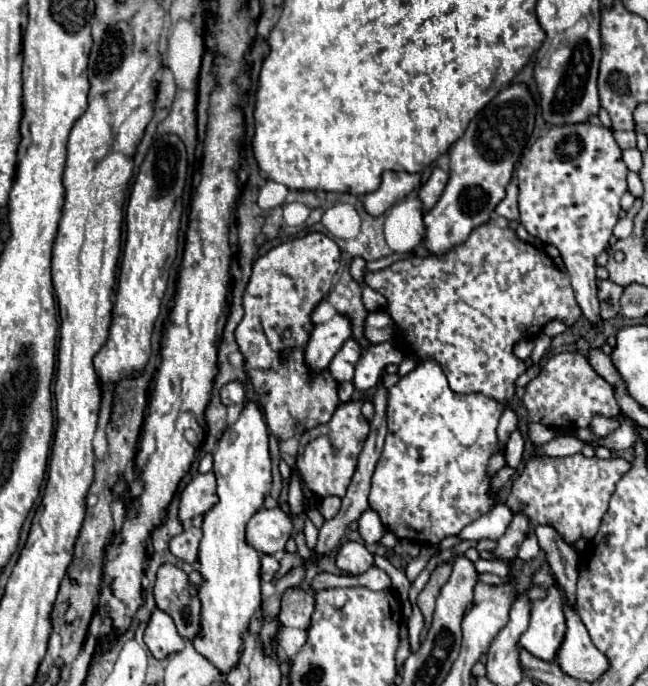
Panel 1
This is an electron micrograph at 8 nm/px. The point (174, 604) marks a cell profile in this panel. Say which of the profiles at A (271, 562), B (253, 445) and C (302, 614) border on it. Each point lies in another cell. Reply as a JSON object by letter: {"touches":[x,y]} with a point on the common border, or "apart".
{"A":"apart","B":{"touches":[200,613]},"C":"apart"}

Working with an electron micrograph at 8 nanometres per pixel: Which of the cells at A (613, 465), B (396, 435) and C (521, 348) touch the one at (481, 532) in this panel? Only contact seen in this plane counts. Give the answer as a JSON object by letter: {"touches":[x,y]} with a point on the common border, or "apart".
{"A":{"touches":[509,507]},"B":{"touches":[475,519]},"C":"apart"}

